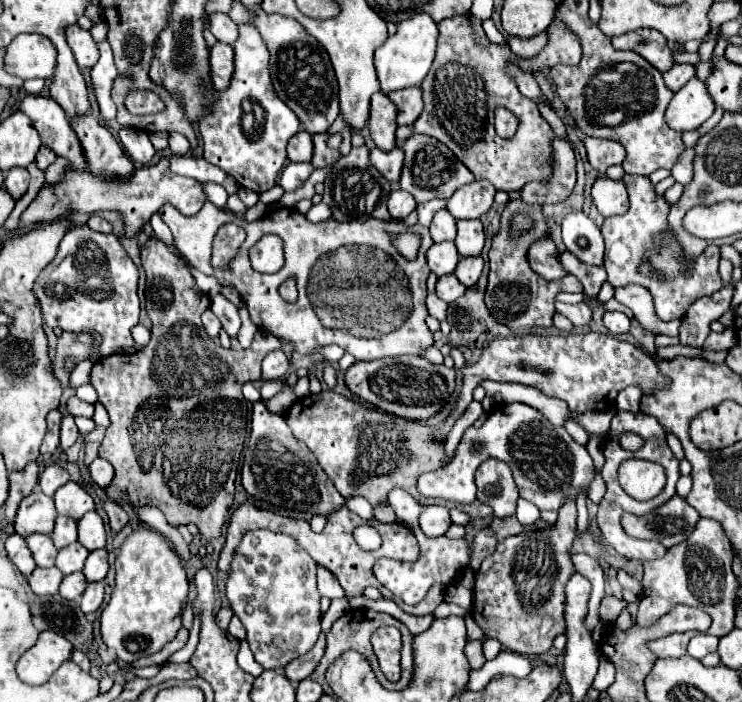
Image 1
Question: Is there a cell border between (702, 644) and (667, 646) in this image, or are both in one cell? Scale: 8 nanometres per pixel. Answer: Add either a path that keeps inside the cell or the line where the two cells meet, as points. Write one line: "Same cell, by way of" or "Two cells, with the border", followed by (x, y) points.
Two cells, with the border (686, 654), (689, 641), (697, 633)

